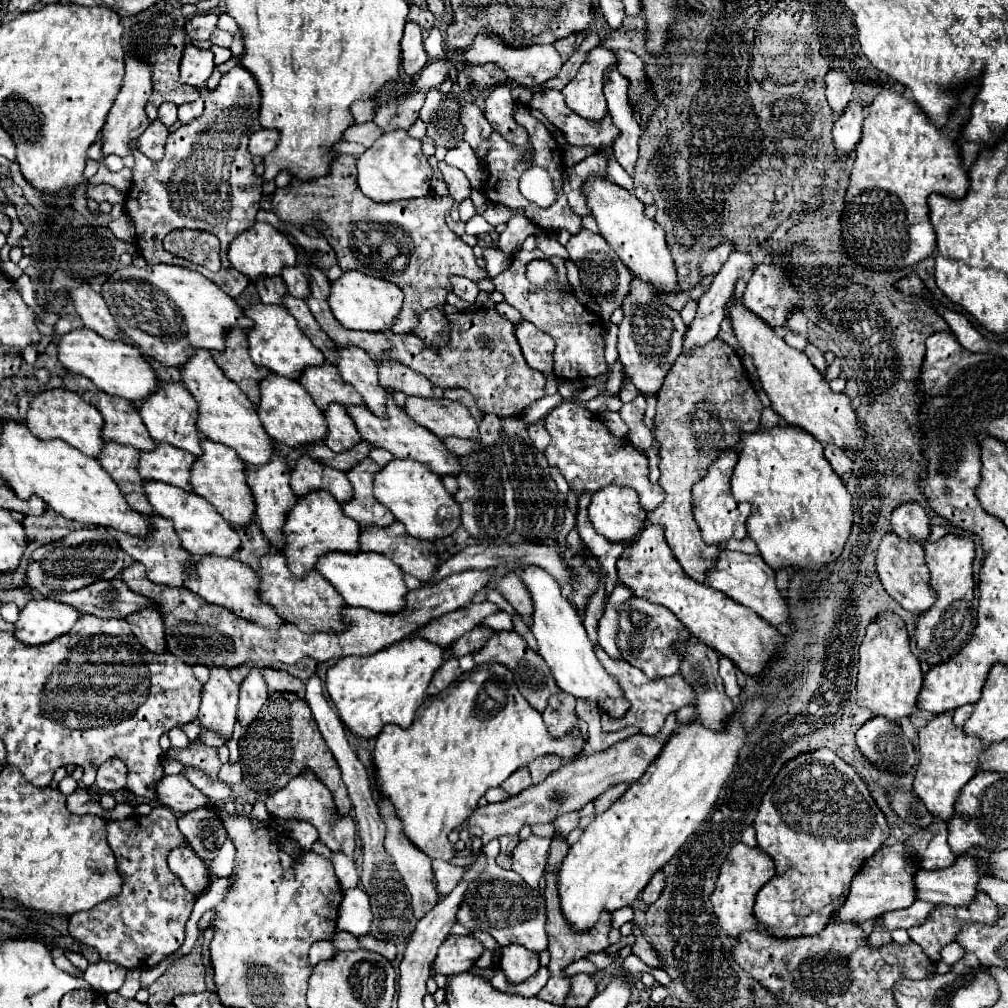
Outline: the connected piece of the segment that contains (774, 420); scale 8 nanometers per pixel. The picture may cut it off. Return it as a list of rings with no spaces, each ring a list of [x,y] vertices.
[[[771,407],[763,409],[761,414],[761,428],[772,428],[778,425],[778,413]]]

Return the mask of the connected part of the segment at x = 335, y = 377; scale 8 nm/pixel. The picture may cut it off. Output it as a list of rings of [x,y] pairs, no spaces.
[[[320,365],[320,367],[306,367],[300,373],[298,383],[312,395],[314,403],[324,411],[330,403],[340,405],[362,405],[360,393],[350,385],[344,383],[338,369],[334,365]]]

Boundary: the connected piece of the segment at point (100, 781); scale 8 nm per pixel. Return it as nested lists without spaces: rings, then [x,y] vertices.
[[[112,757],[98,767],[96,785],[102,791],[114,793],[114,791],[126,789],[126,777],[128,777],[128,767],[122,763],[122,759]]]

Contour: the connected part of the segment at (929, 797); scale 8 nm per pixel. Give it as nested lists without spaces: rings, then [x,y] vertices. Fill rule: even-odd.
[[[952,711],[942,713],[934,721],[930,721],[918,735],[920,735],[920,765],[914,779],[914,793],[924,801],[924,805],[936,819],[950,821],[962,787],[978,771],[978,757],[984,751],[984,745],[980,739],[964,735],[962,727],[956,727],[952,723]]]

